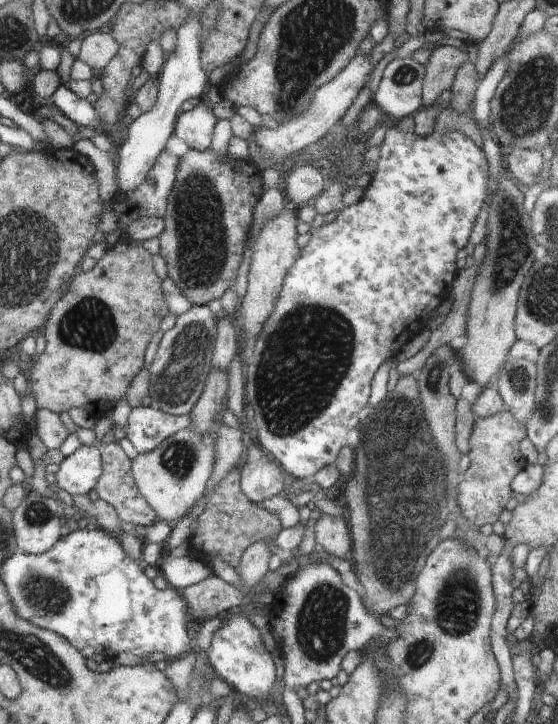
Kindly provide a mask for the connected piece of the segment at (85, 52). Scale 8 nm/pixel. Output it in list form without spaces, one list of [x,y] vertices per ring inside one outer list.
[[[110,30],[95,31],[82,37],[80,53],[77,56],[98,74],[116,56],[119,46]]]

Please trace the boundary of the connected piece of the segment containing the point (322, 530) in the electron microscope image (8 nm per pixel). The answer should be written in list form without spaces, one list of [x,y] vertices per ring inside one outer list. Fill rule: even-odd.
[[[322,513],[315,524],[315,539],[326,552],[341,559],[353,560],[351,534],[342,516]]]

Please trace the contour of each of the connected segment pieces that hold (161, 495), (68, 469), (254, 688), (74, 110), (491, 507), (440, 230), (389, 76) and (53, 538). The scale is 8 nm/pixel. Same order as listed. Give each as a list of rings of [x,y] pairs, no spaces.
[[[182,429],[160,446],[131,460],[132,476],[140,494],[155,510],[158,520],[172,522],[186,516],[205,494],[215,463],[215,433],[199,435]]]
[[[96,445],[78,447],[59,464],[54,479],[57,486],[72,496],[88,495],[103,473],[101,451]]]
[[[233,615],[227,623],[222,623],[222,626],[214,632],[211,646],[203,657],[216,677],[226,681],[232,691],[272,701],[272,690],[276,682],[274,661],[264,645],[260,631],[247,616]]]
[[[60,85],[49,98],[50,102],[80,126],[90,126],[90,128],[102,128],[97,119],[93,105],[86,99],[78,98],[69,88]]]
[[[509,410],[486,418],[476,418],[470,439],[470,465],[465,472],[464,481],[457,486],[457,504],[468,522],[477,527],[498,522],[500,512],[514,495],[512,480],[528,464],[526,457],[520,452],[520,442],[526,437],[526,428],[517,422]]]
[[[396,126],[387,128],[385,138],[379,146],[380,159],[376,174],[366,179],[365,194],[355,204],[344,207],[332,223],[316,228],[308,244],[301,248],[296,262],[288,269],[274,310],[263,324],[255,345],[244,362],[244,384],[246,400],[251,412],[251,439],[270,456],[284,473],[294,480],[310,478],[320,469],[334,465],[340,449],[346,446],[346,436],[352,428],[360,426],[362,415],[370,396],[370,382],[378,367],[388,358],[396,356],[402,346],[413,336],[427,330],[431,314],[449,298],[453,280],[458,273],[456,254],[468,243],[476,217],[487,197],[488,166],[486,155],[479,146],[461,132],[440,134],[434,131],[427,137],[400,132]]]
[[[410,56],[395,59],[386,66],[374,103],[377,108],[397,120],[422,108],[422,87],[425,65]]]
[[[29,490],[11,514],[18,550],[33,555],[50,550],[62,537],[60,528],[65,511],[65,505],[58,498],[42,497]]]

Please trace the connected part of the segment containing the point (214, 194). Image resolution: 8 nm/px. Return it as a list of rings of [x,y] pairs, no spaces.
[[[190,149],[179,158],[176,180],[163,218],[165,227],[159,235],[159,254],[166,261],[168,277],[191,304],[207,305],[234,287],[253,224],[254,210],[263,192],[260,170],[244,159],[232,159],[227,154],[220,158],[212,149]]]

